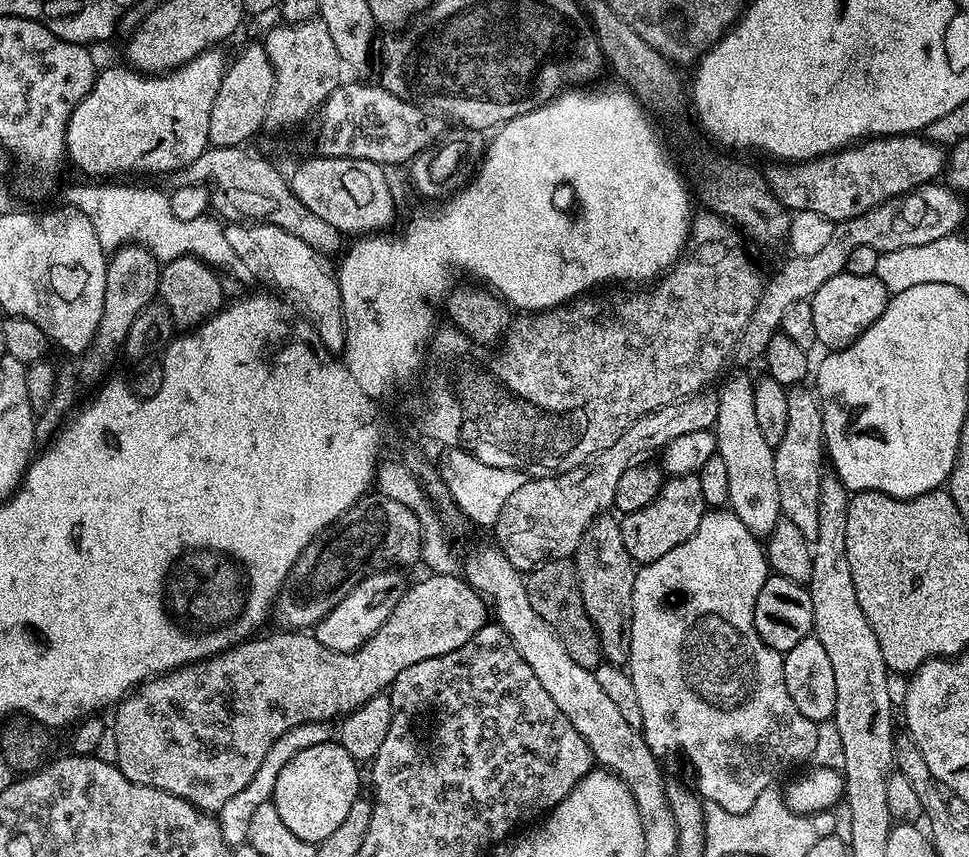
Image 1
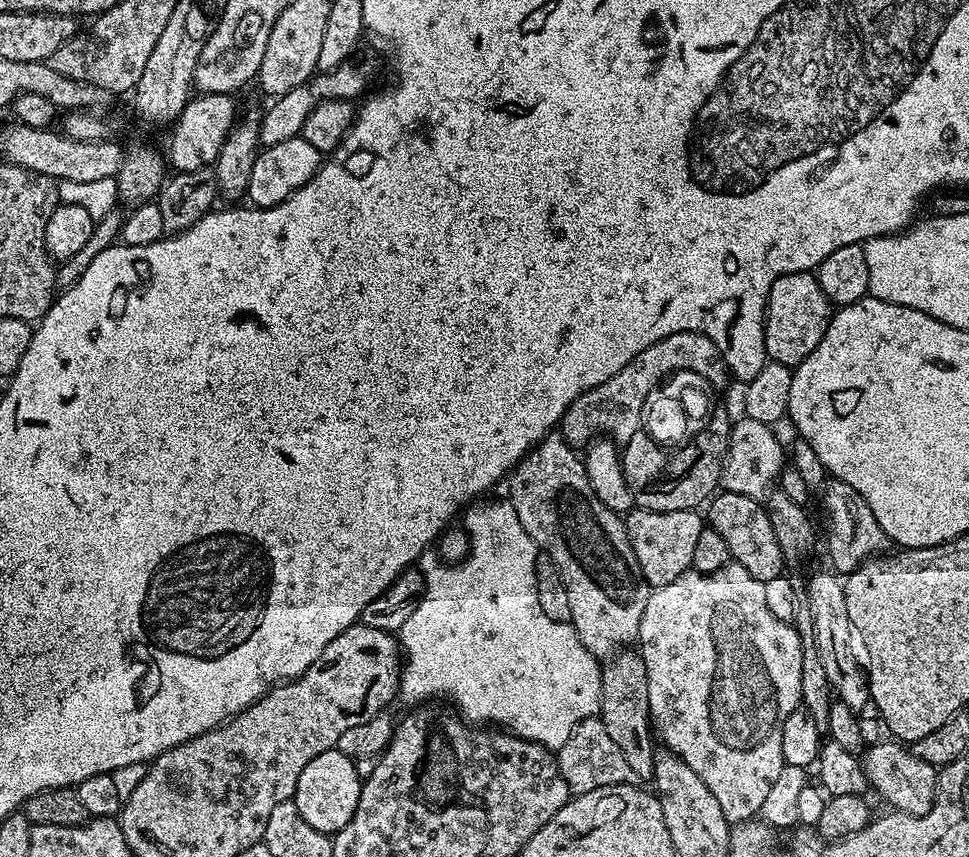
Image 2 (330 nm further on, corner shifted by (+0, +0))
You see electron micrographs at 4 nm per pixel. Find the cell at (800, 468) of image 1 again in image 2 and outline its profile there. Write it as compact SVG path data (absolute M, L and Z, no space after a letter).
M835 478L829 479L819 493L820 504L824 507L824 532L828 535L828 560L837 573L847 574L863 564L865 560L887 553L890 548L888 536L878 526L878 518L874 518L874 510L846 482Z

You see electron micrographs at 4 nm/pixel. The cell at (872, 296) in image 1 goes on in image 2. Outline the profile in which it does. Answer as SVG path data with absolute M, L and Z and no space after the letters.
M795 272L779 276L770 286L768 305L764 307L764 345L766 357L771 363L784 364L787 368L796 365L822 342L822 334L826 334L826 326L832 320L834 306L822 294L822 286L818 286L812 272Z

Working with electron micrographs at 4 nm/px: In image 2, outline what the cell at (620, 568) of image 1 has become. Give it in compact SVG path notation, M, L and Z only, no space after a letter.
M632 650L621 651L601 667L602 694L598 715L610 733L610 739L617 744L618 750L622 750L626 763L634 769L636 777L648 778L653 775L656 748L652 744L654 736L650 731L650 694L646 682L646 666L639 654L628 651Z

